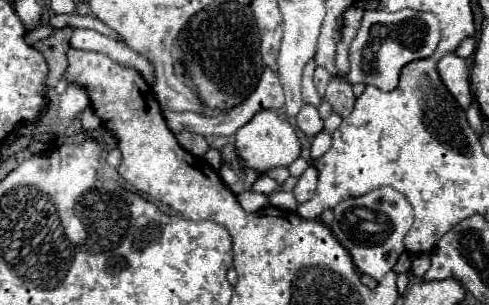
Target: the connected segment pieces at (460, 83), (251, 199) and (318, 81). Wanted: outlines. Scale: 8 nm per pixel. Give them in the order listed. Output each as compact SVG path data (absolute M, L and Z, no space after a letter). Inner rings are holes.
M448 53L438 61L438 75L446 89L454 95L462 109L468 109L473 95L470 89L470 71L466 61L460 59L456 53Z
M244 191L244 193L240 193L240 195L238 195L238 203L242 205L242 209L244 209L244 211L254 213L254 211L260 211L260 209L264 209L264 207L268 205L268 197L266 197L266 195L262 195L262 193Z
M316 67L316 73L314 73L314 85L316 85L320 97L324 95L324 89L326 89L328 79L330 79L330 73L328 73L324 67Z

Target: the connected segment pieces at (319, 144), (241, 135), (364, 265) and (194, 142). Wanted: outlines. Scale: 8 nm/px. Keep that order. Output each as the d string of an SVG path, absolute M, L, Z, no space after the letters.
M322 131L314 137L314 143L312 143L312 159L316 157L322 157L328 149L330 149L330 143L332 143L332 135L328 131Z
M264 109L254 115L250 123L236 131L236 153L244 167L264 173L274 167L288 167L300 157L300 139L288 121L282 121L274 111Z
M378 187L362 197L340 201L334 207L334 221L330 229L342 247L352 255L356 269L376 281L382 281L404 253L404 237L412 227L412 219L414 211L402 193L392 187Z
M184 131L184 133L178 133L176 139L178 139L178 143L180 143L186 151L190 151L190 153L196 155L196 157L202 157L202 155L206 153L206 149L208 149L206 139L204 139L202 135L196 135L196 133Z

